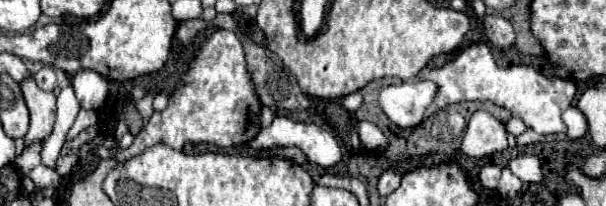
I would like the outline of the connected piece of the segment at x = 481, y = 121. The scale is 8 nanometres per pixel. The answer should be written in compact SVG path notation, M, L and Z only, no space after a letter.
M478 110L468 120L460 152L470 158L484 158L508 148L506 128L490 112Z

